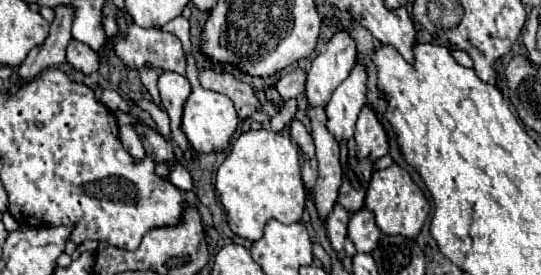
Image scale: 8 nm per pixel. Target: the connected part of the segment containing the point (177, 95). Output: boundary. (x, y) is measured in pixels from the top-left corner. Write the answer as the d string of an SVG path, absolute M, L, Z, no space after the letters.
M166 70L158 76L158 90L160 90L162 106L172 120L172 138L176 140L178 148L182 150L184 160L192 160L192 148L188 144L184 144L186 136L180 130L180 118L182 118L184 102L190 94L190 82L186 80L186 76L180 76L176 72Z

